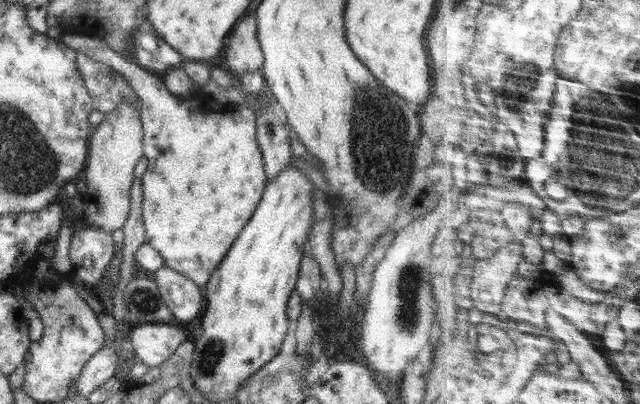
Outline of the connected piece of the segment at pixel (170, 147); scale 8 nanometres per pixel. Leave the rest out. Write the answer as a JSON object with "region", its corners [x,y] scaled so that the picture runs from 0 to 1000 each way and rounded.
{"region":[[[98,74],[92,99],[119,131],[125,129],[138,146],[153,149],[153,156],[163,156],[173,166],[175,176],[188,181],[213,230],[219,250],[217,282],[225,317],[223,376],[231,394],[228,426],[220,443],[225,488],[220,530],[227,562],[227,599],[247,621],[266,666],[298,691],[309,710],[320,708],[359,609],[372,592],[381,557],[395,535],[416,465],[417,438],[409,376],[400,347],[397,275],[373,257],[353,255],[347,265],[334,250],[325,250],[328,275],[322,285],[322,235],[313,235],[303,250],[275,243],[256,215],[253,193],[184,136],[184,129],[155,89]]]}

